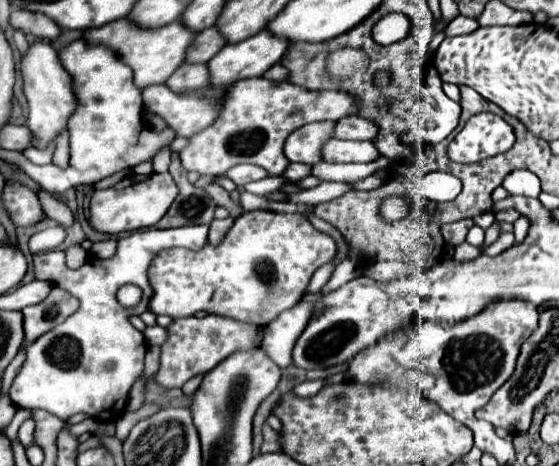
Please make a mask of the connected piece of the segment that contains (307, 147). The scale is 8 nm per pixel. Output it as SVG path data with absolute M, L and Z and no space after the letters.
M321 121L321 123L309 123L293 131L283 147L283 153L289 161L297 163L319 163L321 161L321 147L327 139L331 139L333 123Z

